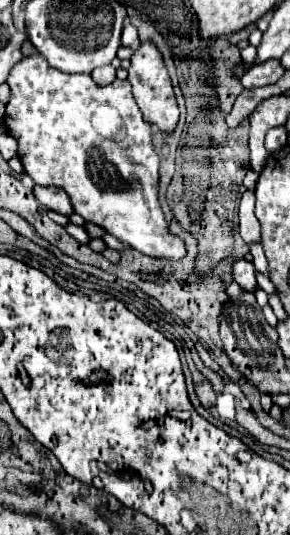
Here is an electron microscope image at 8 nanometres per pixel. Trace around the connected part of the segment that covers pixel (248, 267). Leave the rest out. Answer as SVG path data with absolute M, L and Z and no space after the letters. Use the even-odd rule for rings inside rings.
M245 258L233 262L233 268L231 268L231 274L233 274L233 280L247 292L253 292L257 288L257 282L255 282L255 266L251 262L247 262Z

